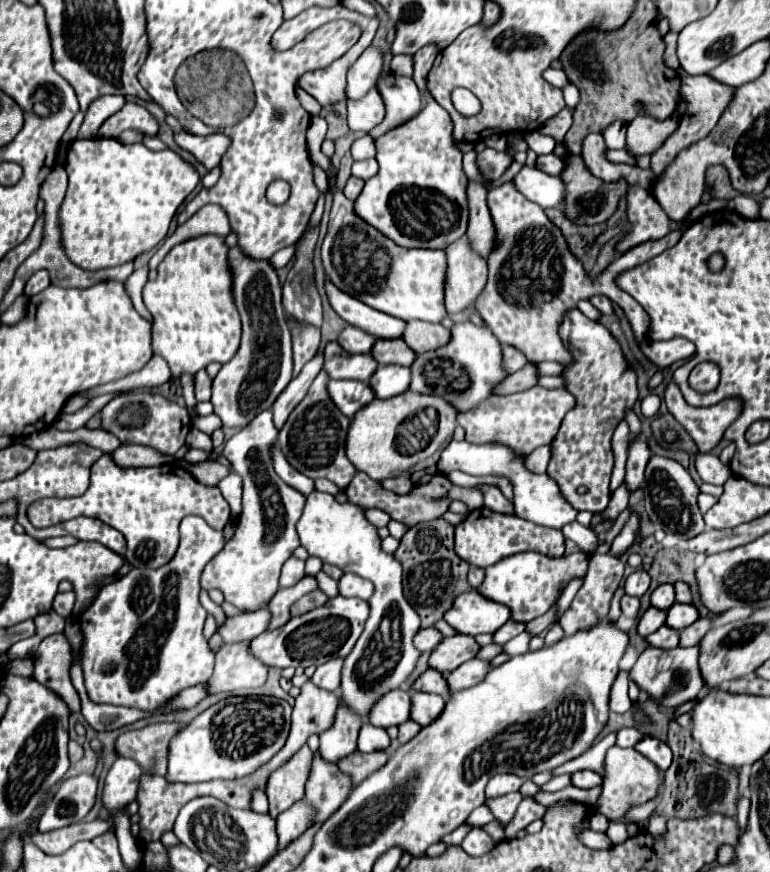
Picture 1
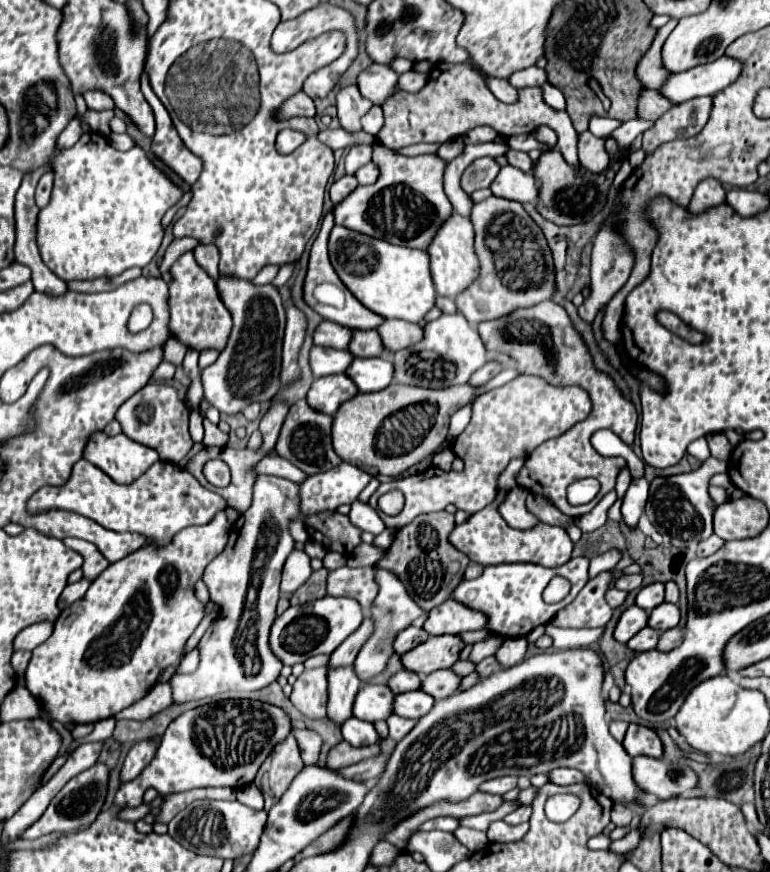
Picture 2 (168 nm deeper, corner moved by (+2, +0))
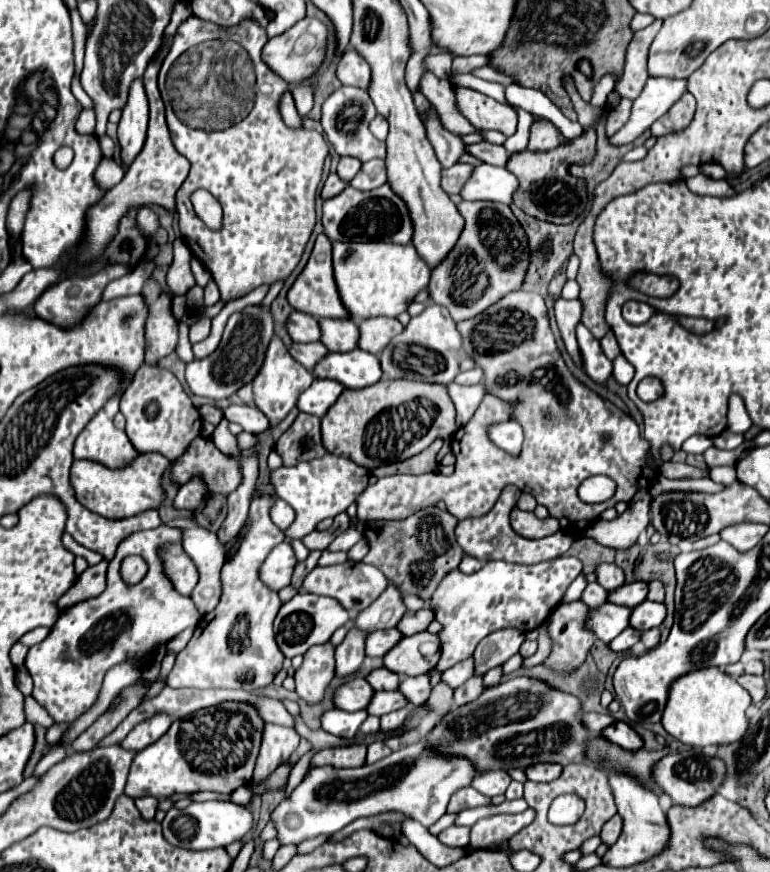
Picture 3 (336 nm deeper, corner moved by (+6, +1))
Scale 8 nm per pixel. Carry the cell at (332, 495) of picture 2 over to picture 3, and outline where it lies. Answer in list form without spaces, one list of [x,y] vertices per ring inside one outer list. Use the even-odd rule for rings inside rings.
[[[325,455],[313,461],[303,461],[297,463],[295,467],[279,467],[271,471],[269,483],[275,487],[275,495],[287,503],[297,513],[297,519],[291,523],[289,529],[285,529],[287,539],[303,539],[309,535],[315,525],[327,517],[335,517],[343,513],[355,499],[357,495],[367,487],[369,481],[369,471],[357,463],[353,463],[347,457],[337,457],[337,455]]]

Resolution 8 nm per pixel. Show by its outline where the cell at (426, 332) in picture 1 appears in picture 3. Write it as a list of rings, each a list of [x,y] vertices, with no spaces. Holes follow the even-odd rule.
[[[373,317],[359,323],[359,349],[379,355],[379,351],[403,331],[403,325],[393,317]]]

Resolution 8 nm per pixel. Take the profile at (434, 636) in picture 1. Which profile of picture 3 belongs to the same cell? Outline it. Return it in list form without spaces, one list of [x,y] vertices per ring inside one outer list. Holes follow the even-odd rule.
[[[387,629],[387,631],[371,631],[365,641],[365,655],[369,657],[383,657],[393,645],[399,643],[403,635],[397,629]]]

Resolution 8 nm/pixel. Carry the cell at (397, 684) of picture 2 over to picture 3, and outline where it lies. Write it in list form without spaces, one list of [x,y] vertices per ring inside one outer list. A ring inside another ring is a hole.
[[[385,667],[373,669],[365,679],[367,679],[367,683],[369,683],[375,691],[395,691],[395,689],[399,687],[399,675],[391,673],[391,671],[385,669]]]

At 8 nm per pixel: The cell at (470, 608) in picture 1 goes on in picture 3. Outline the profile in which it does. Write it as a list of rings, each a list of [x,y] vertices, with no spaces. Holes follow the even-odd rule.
[[[431,609],[407,611],[403,615],[403,619],[397,623],[397,631],[401,631],[403,635],[415,635],[419,631],[425,631],[431,621],[433,621],[433,611]]]

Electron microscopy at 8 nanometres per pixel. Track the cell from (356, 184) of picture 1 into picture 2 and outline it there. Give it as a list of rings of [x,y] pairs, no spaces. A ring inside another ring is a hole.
[[[343,176],[341,180],[337,180],[337,182],[331,186],[331,202],[333,202],[333,204],[339,204],[339,202],[345,200],[357,186],[359,186],[359,182],[357,182],[355,176]]]

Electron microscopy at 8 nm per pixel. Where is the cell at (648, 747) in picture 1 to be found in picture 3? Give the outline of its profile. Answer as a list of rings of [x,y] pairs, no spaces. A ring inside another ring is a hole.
[[[617,721],[617,723],[609,725],[609,727],[605,727],[605,729],[601,731],[601,735],[603,735],[605,739],[609,739],[611,743],[615,743],[615,745],[619,745],[619,747],[625,747],[625,749],[629,749],[629,751],[635,751],[635,749],[643,747],[641,737],[639,737],[627,723],[623,723],[623,721]]]

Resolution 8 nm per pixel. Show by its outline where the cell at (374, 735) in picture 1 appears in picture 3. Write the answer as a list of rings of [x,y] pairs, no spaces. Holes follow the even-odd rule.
[[[329,709],[321,715],[321,729],[337,735],[337,737],[345,737],[345,739],[353,739],[359,725],[367,719],[367,711],[355,711],[355,713],[347,713],[341,709]]]

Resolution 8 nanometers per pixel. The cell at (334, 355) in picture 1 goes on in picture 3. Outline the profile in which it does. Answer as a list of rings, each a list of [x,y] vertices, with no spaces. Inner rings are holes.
[[[293,343],[289,347],[289,353],[293,359],[297,359],[307,371],[313,371],[315,363],[327,355],[327,349],[323,343]]]

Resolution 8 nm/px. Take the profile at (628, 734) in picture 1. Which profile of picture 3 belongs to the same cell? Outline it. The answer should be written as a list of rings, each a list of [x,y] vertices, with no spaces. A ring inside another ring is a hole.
[[[583,713],[581,715],[581,723],[591,731],[591,733],[599,733],[601,729],[605,729],[607,725],[615,723],[613,715],[607,713]]]

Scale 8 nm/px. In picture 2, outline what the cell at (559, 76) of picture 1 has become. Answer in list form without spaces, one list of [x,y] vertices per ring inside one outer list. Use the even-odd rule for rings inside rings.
[[[537,66],[519,70],[519,72],[515,72],[509,78],[509,84],[515,86],[515,88],[523,88],[523,86],[543,86],[545,82],[547,82],[547,72],[543,68],[537,68]]]

